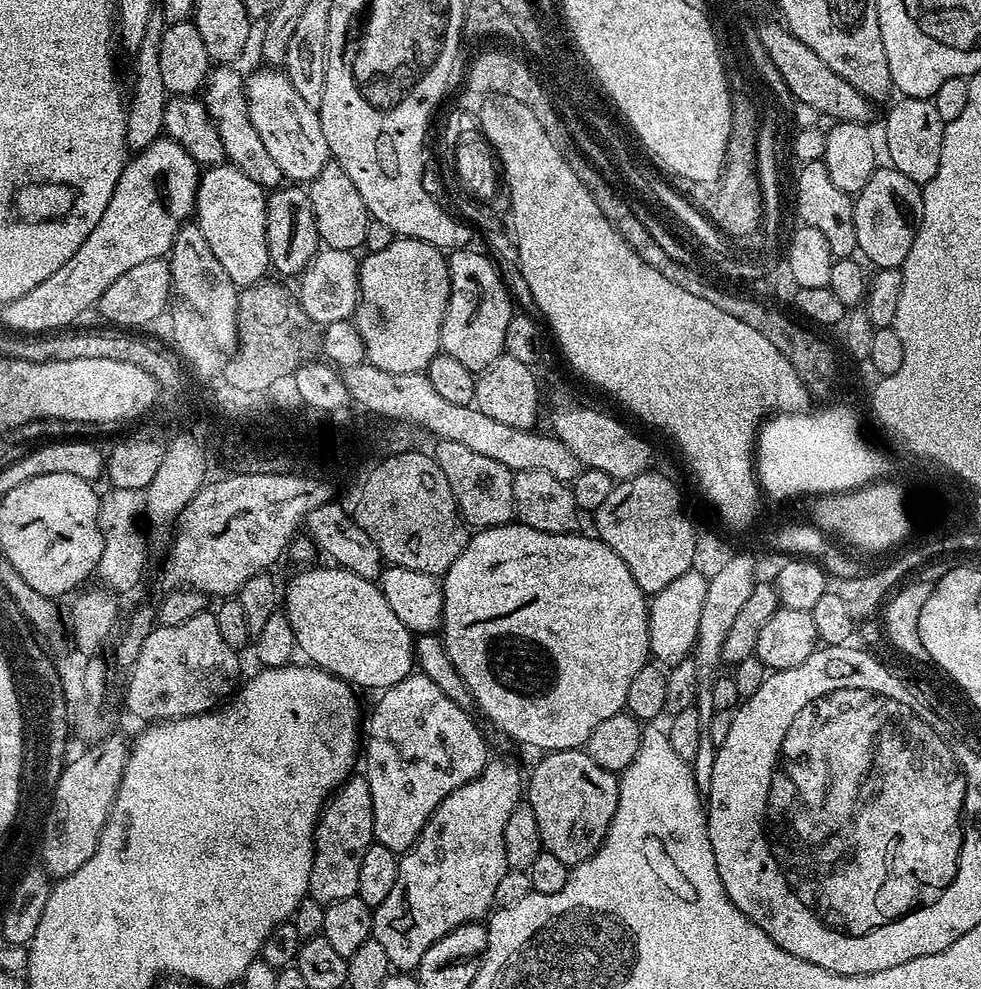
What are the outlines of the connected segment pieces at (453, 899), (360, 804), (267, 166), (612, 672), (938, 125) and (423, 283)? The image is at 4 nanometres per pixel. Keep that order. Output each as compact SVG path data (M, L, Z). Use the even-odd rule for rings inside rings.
M492 758L489 759L487 766L484 767L482 774L478 778L466 782L458 790L451 792L436 807L434 814L430 814L430 818L423 830L420 831L420 836L415 844L399 857L400 873L398 874L398 882L394 882L394 890L390 890L390 895L387 896L386 902L379 904L372 913L371 939L376 940L386 949L386 958L393 969L414 970L419 966L422 954L426 954L426 950L430 950L430 946L434 946L434 942L438 942L438 938L450 934L450 930L454 930L463 924L483 921L489 915L490 909L494 904L494 890L498 890L498 882L502 878L502 874L510 871L506 862L506 838L504 837L506 818L510 818L510 814L514 814L514 810L521 807L522 797L525 795L525 792L526 784L522 779L522 772L520 776L519 766L512 760L496 760L496 758Z
M353 774L332 793L316 822L314 855L310 866L308 896L325 906L342 902L342 898L356 895L358 873L362 867L362 857L372 843L372 823L374 810L370 802L370 786L367 775Z
M216 66L209 71L208 82L202 92L205 108L218 126L218 134L222 134L225 157L235 168L242 170L254 182L258 182L266 190L275 190L285 183L286 177L278 170L278 162L270 158L270 150L262 142L254 122L250 120L248 95L245 92L245 77L239 76L232 66Z
M519 522L500 524L496 528L479 529L469 539L468 545L458 554L454 566L444 573L444 623L442 625L442 643L454 670L472 695L472 703L500 732L505 732L512 740L520 744L529 744L532 748L544 748L548 752L561 752L567 748L577 750L587 745L594 726L599 726L606 718L625 711L626 694L630 690L630 681L642 666L649 663L648 651L648 605L646 593L634 582L634 574L626 570L626 562L610 550L604 541L595 535L580 536L576 532L550 534L534 530Z
M905 96L897 101L884 120L884 144L888 147L887 163L906 174L906 178L923 186L938 174L938 162L942 158L944 119L939 116L931 99Z
M396 238L386 250L368 252L365 257L359 261L360 300L356 304L354 327L364 343L367 363L394 374L424 372L436 353L441 351L442 318L450 298L450 274L445 253L421 240Z

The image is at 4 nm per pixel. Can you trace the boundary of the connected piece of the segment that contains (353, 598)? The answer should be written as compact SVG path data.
M327 566L328 568L312 568L305 567L300 573L293 578L288 584L288 589L282 592L282 608L286 613L290 626L294 630L294 638L296 639L296 647L302 653L303 659L309 665L317 668L325 668L327 672L334 674L345 680L346 683L360 688L376 688L375 690L383 690L394 686L398 682L402 682L402 678L413 675L414 672L414 634L403 622L398 618L398 614L394 614L394 610L390 610L390 602L386 602L384 591L381 590L373 581L366 578L358 578L358 574L354 574L345 568L335 566Z

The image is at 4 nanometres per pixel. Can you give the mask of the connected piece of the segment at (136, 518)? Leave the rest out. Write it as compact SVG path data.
M112 488L100 496L100 530L104 534L104 549L98 576L105 580L103 583L113 593L121 594L138 587L144 576L144 567L148 564L148 540L144 537L145 525L142 523L145 516L144 492L141 490Z

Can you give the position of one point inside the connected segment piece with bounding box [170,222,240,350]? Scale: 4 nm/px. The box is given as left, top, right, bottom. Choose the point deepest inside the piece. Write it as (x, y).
(203, 284)

